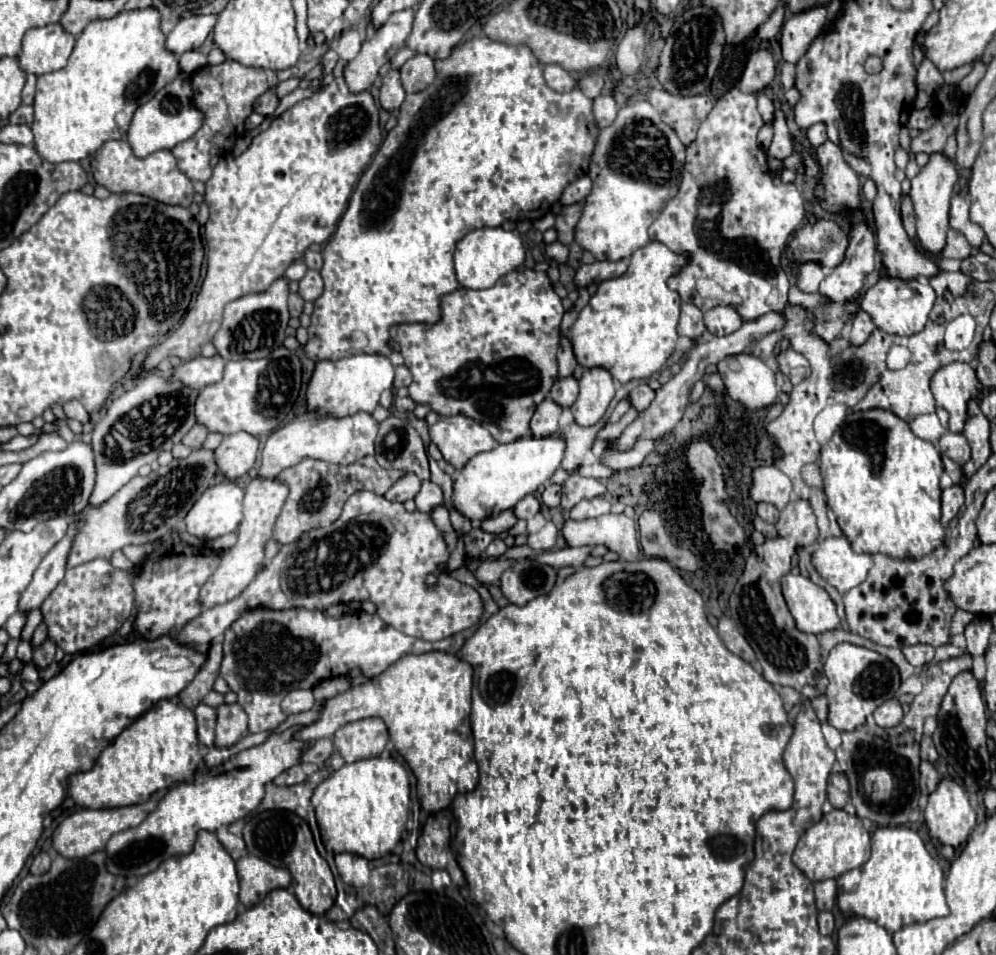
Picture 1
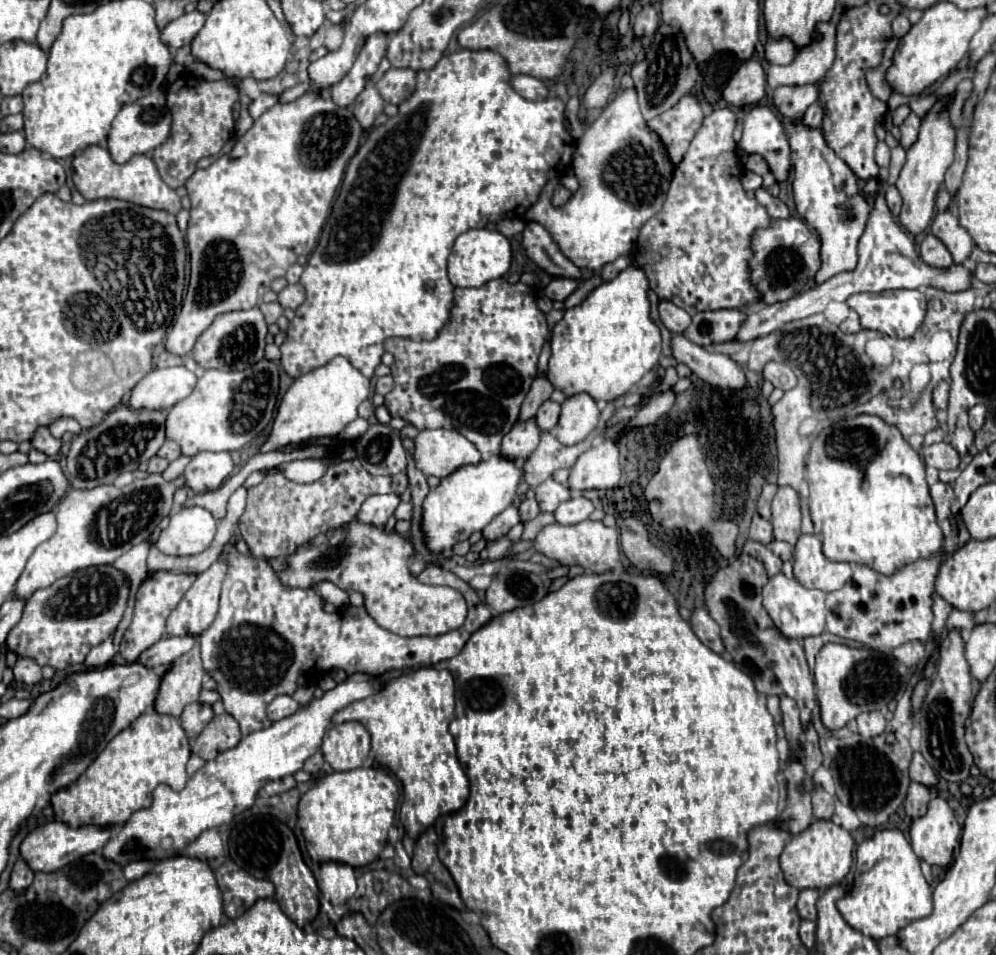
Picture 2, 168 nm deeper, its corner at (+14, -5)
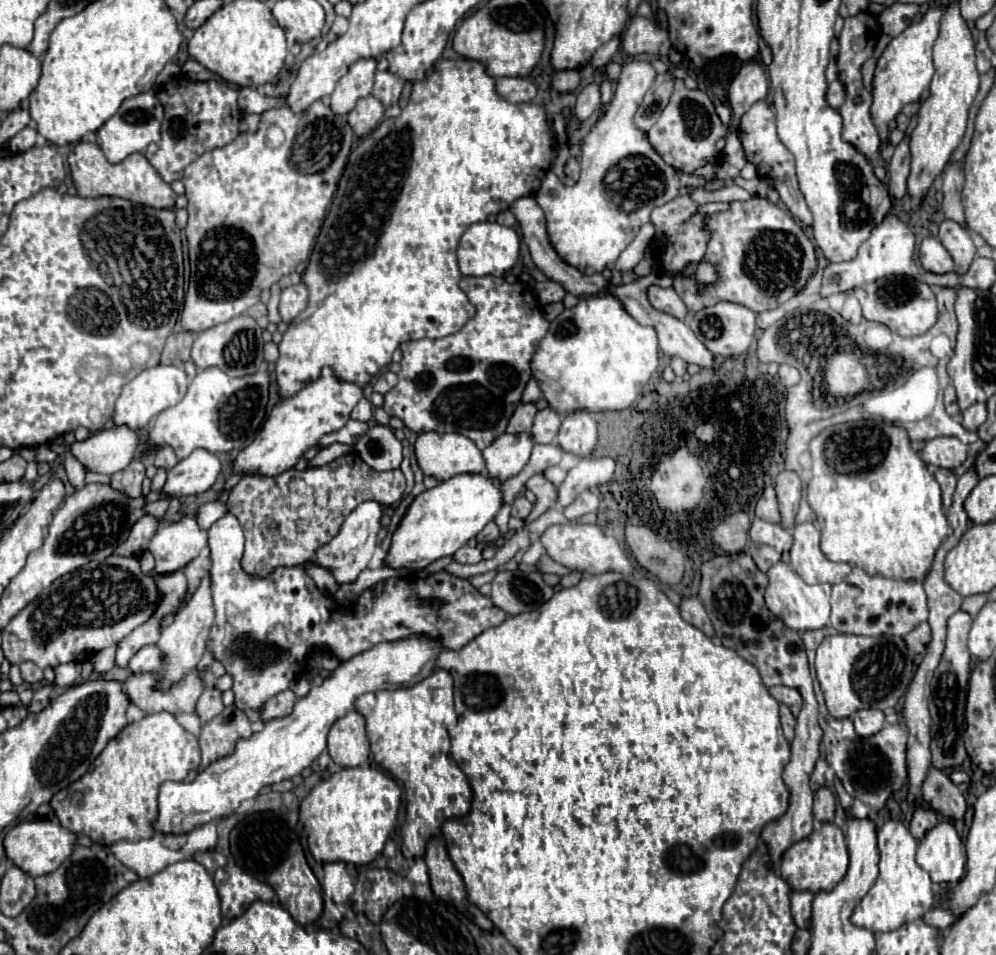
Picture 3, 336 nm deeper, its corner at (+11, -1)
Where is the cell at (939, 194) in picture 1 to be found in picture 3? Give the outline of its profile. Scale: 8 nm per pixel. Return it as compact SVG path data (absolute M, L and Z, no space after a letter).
M951 1L941 17L939 37L933 45L933 63L935 75L929 89L931 97L923 101L917 115L917 127L911 133L911 175L907 179L907 191L909 195L919 199L925 197L925 193L933 185L935 175L945 169L951 153L963 139L967 113L979 91L979 71L975 67L975 41L971 29L959 13L957 1Z

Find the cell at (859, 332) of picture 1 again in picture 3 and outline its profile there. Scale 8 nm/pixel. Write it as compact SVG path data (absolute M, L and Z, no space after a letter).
M849 295L849 297L845 299L845 305L843 305L843 309L841 309L841 315L843 315L847 321L851 321L851 323L861 323L861 319L863 319L863 315L861 315L861 305L859 305L859 301L857 301L853 295Z

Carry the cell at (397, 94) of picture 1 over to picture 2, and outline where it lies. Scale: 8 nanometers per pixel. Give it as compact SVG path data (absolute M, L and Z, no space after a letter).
M366 85L364 91L352 103L352 111L356 113L356 119L364 129L372 127L374 119L382 113L382 109L384 109L384 99L374 85Z

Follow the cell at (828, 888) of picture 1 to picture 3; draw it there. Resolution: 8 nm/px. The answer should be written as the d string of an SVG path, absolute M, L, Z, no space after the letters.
M791 891L791 895L789 895L791 915L793 915L793 921L799 929L809 929L811 903L813 903L813 893L811 891Z

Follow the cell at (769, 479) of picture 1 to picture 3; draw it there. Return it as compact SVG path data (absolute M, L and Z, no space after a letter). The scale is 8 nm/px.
M765 487L761 499L757 501L757 509L755 515L759 519L765 519L769 523L781 523L781 513L779 513L779 503L775 497L775 489L773 487Z

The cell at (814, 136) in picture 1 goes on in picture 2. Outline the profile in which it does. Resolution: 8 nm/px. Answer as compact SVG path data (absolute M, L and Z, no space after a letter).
M812 103L804 115L804 125L818 129L822 125L822 107L818 103Z

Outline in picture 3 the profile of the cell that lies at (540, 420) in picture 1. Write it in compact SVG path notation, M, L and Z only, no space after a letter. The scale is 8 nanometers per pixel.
M503 433L487 449L483 449L487 475L501 483L515 477L529 461L533 445L535 443L531 441L531 435L527 433L519 435Z

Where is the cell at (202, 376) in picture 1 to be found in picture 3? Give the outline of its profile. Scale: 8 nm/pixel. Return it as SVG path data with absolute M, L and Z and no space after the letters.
M157 365L157 367L145 369L123 387L115 403L113 425L125 425L129 429L141 429L149 425L155 419L155 415L159 415L161 411L165 411L167 407L183 399L183 395L187 393L187 385L189 385L189 377L179 365Z

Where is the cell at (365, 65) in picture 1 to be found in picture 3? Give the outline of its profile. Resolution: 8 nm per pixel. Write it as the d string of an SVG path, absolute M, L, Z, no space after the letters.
M361 59L351 65L349 73L337 83L331 95L331 109L335 115L347 115L361 97L371 95L375 77L375 59Z

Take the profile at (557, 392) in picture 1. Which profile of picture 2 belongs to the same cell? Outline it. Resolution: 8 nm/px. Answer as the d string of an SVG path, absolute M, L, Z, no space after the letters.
M548 399L540 405L540 409L536 413L536 423L540 425L542 431L550 431L556 425L558 417L560 417L560 405L556 401Z

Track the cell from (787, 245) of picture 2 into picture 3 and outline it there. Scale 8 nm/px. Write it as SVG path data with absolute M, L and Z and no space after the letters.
M751 197L749 201L733 201L729 203L727 211L707 215L703 223L711 231L711 239L707 241L707 251L703 259L717 269L719 281L711 285L701 285L695 279L697 263L687 263L679 275L673 275L673 289L679 293L679 297L687 305L687 311L699 311L719 301L739 303L739 305L749 307L755 313L761 313L765 309L775 309L783 305L785 301L789 301L791 297L795 297L817 269L815 247L805 237L801 225L785 209L769 203L763 197Z

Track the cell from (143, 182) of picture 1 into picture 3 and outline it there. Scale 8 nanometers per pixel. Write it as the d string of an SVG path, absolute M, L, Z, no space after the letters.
M77 143L73 151L69 153L69 169L73 177L73 185L77 189L79 197L101 197L101 195L111 195L111 197L121 197L129 199L139 205L147 205L153 209L173 209L177 195L165 183L159 173L149 165L143 153L131 153L125 157L121 163L113 165L105 159L103 151L95 143Z

